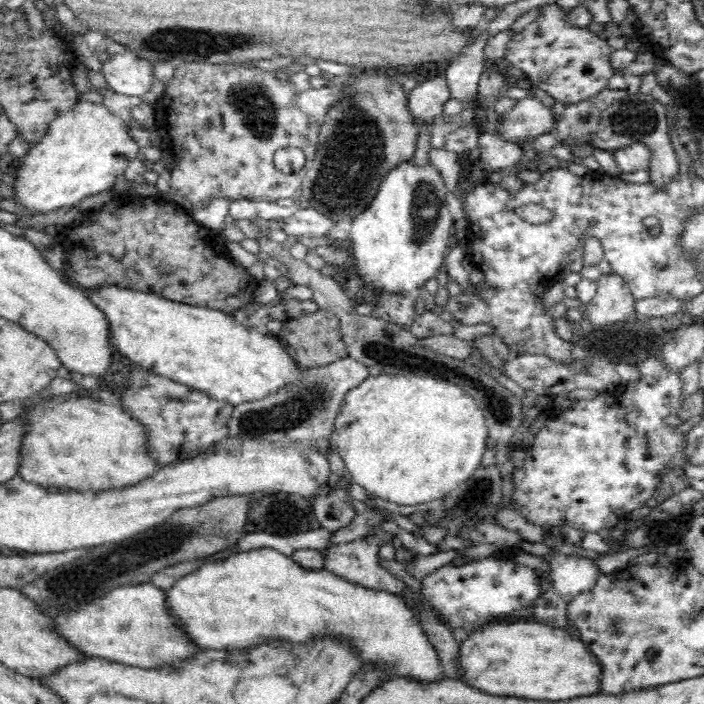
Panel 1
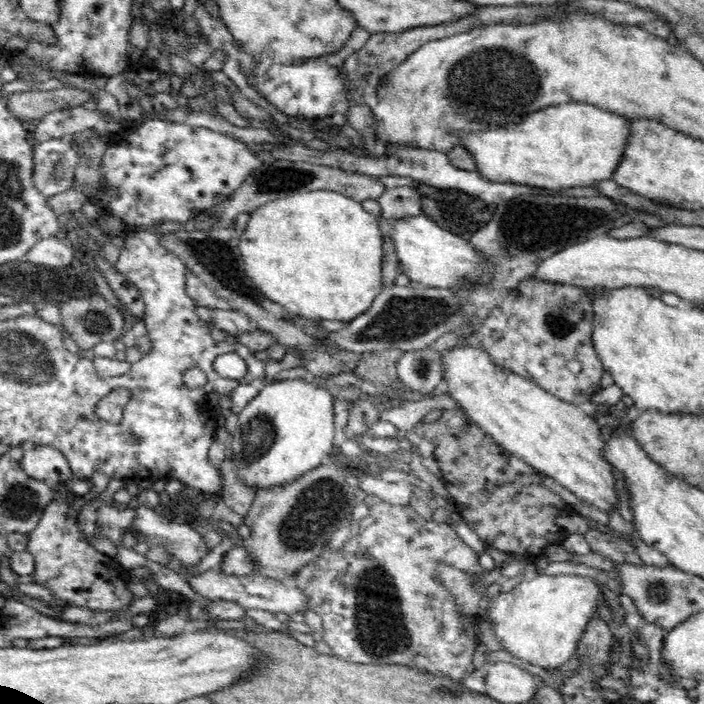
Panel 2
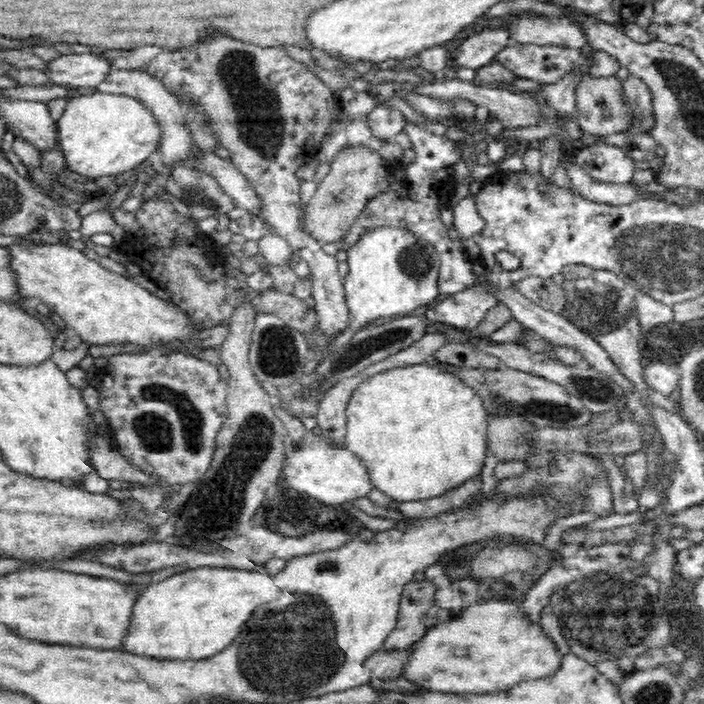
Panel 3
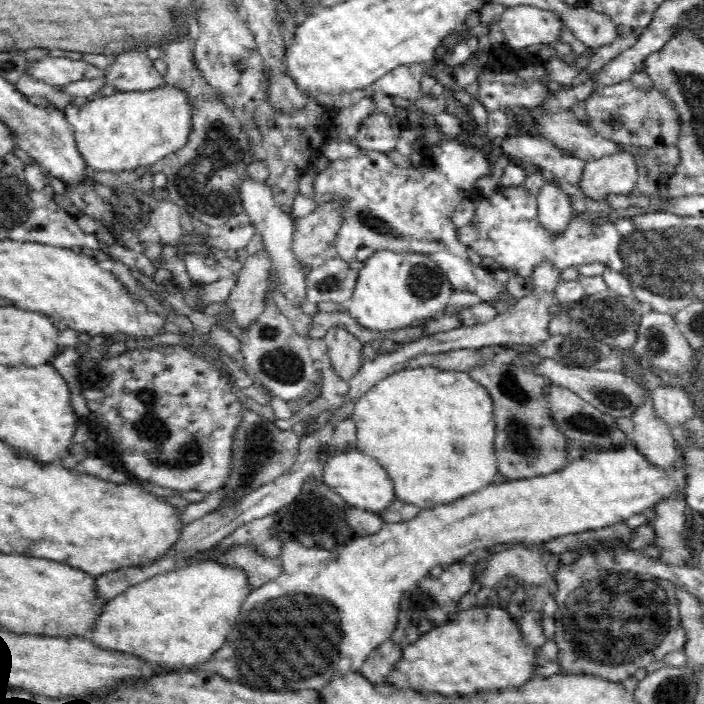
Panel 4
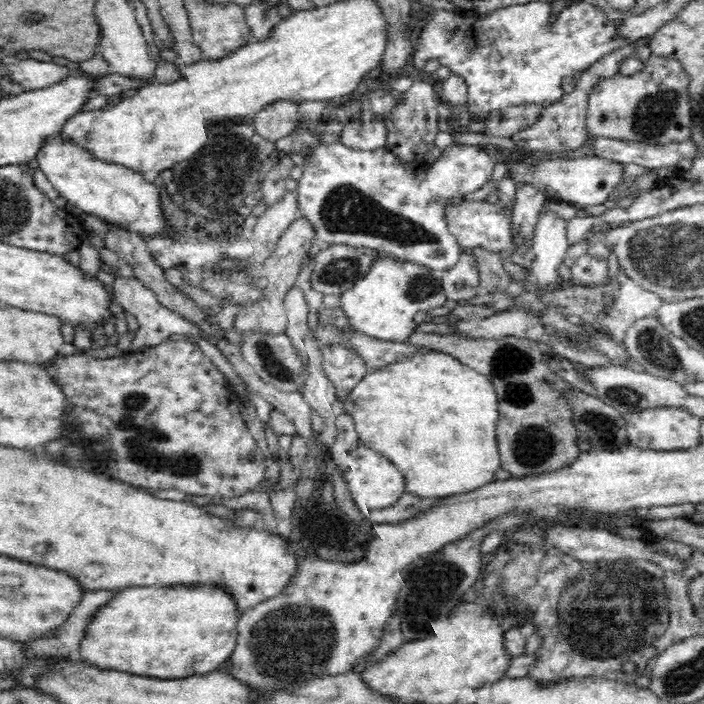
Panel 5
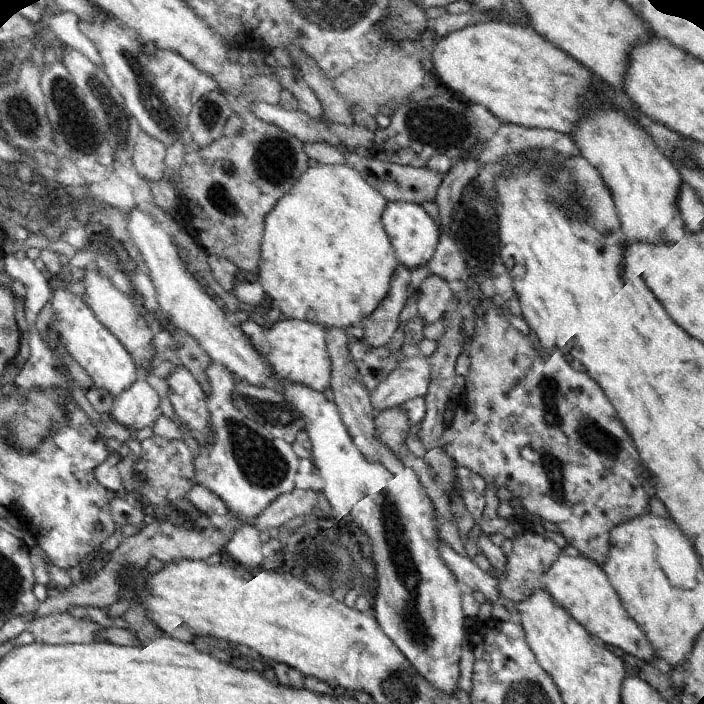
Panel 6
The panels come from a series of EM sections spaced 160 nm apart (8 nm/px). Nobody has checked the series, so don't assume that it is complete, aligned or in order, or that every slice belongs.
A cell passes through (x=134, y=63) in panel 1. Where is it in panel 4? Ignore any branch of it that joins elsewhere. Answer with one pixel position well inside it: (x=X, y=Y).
(x=54, y=71)

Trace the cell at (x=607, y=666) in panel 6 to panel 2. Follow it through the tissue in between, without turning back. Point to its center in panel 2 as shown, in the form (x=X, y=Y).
(x=561, y=442)

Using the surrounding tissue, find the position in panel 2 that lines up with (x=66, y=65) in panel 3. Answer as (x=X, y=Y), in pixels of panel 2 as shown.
(x=549, y=697)

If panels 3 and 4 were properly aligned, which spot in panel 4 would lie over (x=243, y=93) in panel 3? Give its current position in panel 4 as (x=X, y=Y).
(x=249, y=98)

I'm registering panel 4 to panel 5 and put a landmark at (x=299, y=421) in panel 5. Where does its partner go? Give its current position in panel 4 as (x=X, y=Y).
(x=296, y=414)

